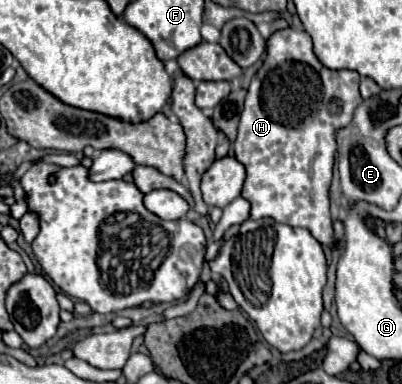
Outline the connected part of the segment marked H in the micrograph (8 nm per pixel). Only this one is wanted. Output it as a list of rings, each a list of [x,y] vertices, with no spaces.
[[[293,27],[275,31],[267,39],[267,57],[251,79],[245,97],[245,109],[239,121],[239,133],[233,143],[235,157],[247,169],[243,197],[251,203],[249,219],[271,217],[279,223],[305,227],[325,247],[333,245],[333,227],[329,213],[331,169],[337,151],[337,129],[351,123],[355,107],[363,101],[359,95],[359,73],[351,69],[327,69],[313,53],[311,37]]]

